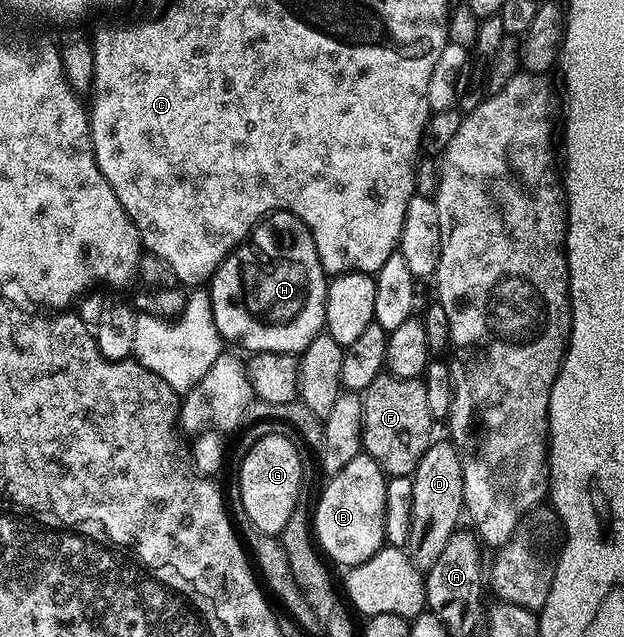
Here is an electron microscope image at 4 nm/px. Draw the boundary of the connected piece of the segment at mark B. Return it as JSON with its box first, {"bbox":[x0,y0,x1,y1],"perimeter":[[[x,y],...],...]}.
{"bbox":[312,451,387,562],"perimeter":[[[364,451],[327,480],[329,482],[314,505],[312,528],[321,552],[331,562],[336,557],[370,559],[383,547],[387,480],[379,464]]]}

